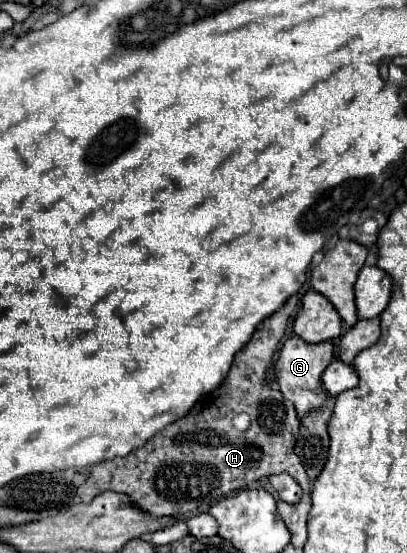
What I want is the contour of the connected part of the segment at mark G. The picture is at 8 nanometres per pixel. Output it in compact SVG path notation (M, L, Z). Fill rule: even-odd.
M292 335L284 341L282 349L280 349L280 357L274 365L274 381L278 383L282 395L294 403L296 413L302 417L306 411L310 409L318 409L318 407L330 407L334 405L334 399L328 397L322 389L322 371L328 367L328 363L334 359L334 351L332 351L332 343L306 343L302 341L298 335Z

